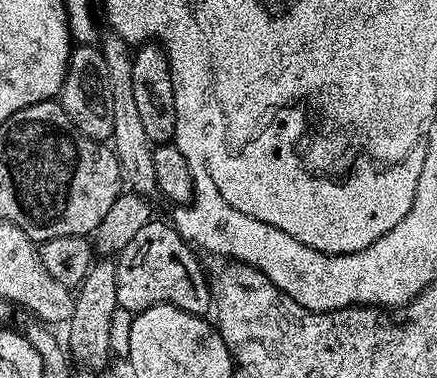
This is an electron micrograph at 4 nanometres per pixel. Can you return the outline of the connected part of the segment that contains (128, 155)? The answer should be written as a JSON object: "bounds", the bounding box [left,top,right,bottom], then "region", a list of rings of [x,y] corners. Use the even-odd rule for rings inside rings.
{"bounds":[98,33,157,197],"region":[[[108,33],[104,40],[98,43],[100,52],[104,55],[106,69],[110,69],[110,89],[114,93],[114,129],[110,140],[116,153],[116,160],[120,166],[123,182],[137,195],[152,197],[157,194],[154,181],[154,157],[152,139],[146,137],[146,128],[138,114],[134,102],[134,89],[132,88],[132,57],[133,52],[121,35]]]}

